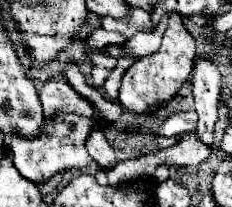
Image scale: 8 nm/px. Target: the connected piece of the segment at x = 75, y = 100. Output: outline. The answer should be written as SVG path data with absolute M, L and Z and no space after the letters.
M58 75L58 77L52 77L44 83L40 83L40 91L38 91L38 97L42 101L42 107L44 107L44 115L46 117L52 117L54 113L58 111L64 111L64 113L80 113L80 115L86 115L86 117L92 117L96 115L96 107L86 99L82 97L68 81L66 77Z

